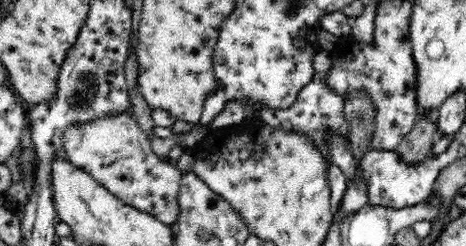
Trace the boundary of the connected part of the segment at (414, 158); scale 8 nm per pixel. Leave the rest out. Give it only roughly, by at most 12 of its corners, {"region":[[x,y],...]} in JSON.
{"region":[[430,113],[394,149],[410,167],[432,157],[438,125]]}

